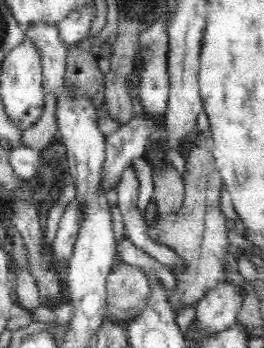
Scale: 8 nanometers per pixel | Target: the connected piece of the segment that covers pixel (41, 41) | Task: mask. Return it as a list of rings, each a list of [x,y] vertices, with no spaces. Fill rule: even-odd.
[[[34,25],[27,30],[26,36],[31,37],[41,51],[42,89],[55,93],[64,85],[68,45],[61,40],[57,25]]]

